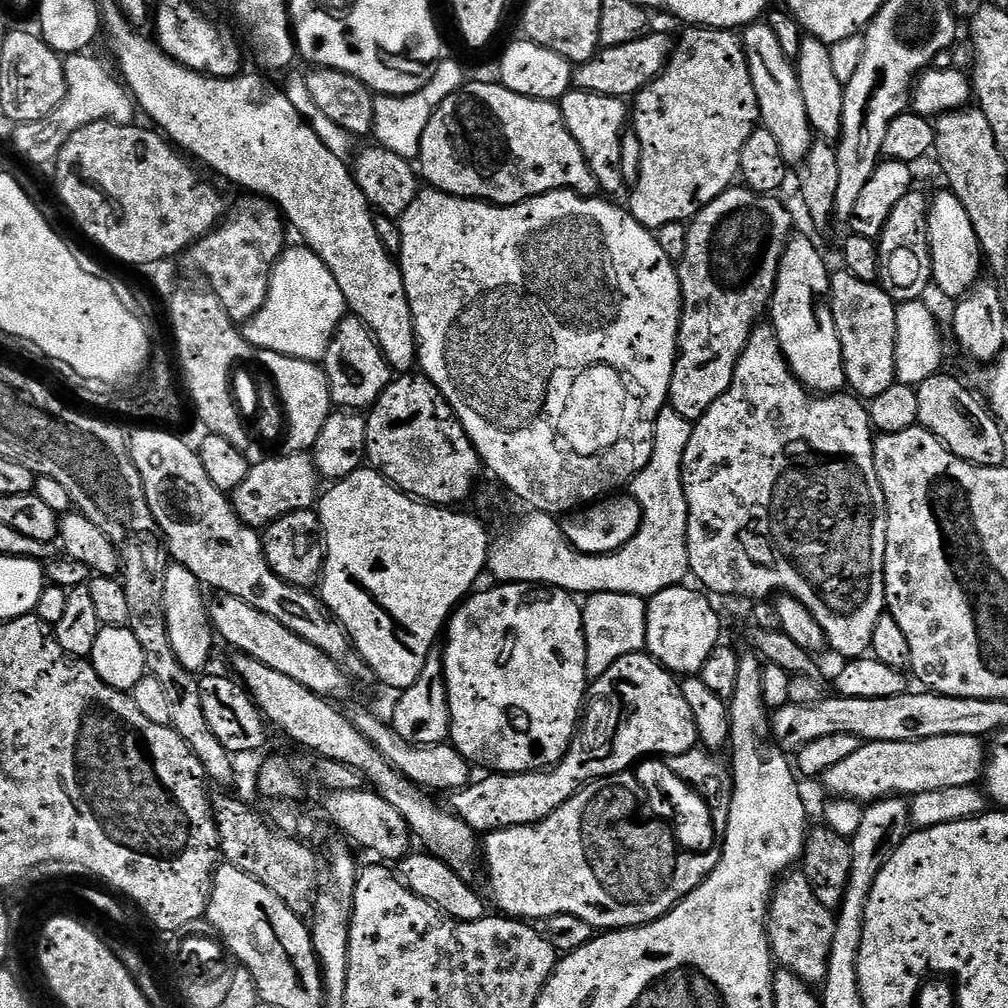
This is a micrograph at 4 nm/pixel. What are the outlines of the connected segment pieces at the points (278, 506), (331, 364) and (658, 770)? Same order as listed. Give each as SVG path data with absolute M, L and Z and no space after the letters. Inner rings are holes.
M288 452L283 455L251 465L246 482L231 492L232 508L240 515L243 524L264 530L286 514L306 512L317 507L322 495L322 477L315 459L308 452Z
M345 315L332 336L322 367L332 395L333 405L340 410L368 410L394 379L394 370L386 362L371 330L357 316Z
M663 759L642 760L635 767L634 775L648 799L649 811L655 817L671 822L677 845L683 851L713 849L717 845L718 833L714 830L714 826L710 826L710 810L705 800L678 774L675 774Z

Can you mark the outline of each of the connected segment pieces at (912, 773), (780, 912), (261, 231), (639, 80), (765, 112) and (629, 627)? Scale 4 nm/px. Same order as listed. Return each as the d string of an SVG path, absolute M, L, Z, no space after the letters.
M950 734L906 742L873 740L861 743L860 748L846 758L846 762L838 762L838 766L826 769L822 783L836 796L848 795L871 802L890 795L911 798L950 786L976 786L981 783L985 772L985 741L979 736Z
M803 871L787 873L777 883L770 901L766 927L773 961L779 967L798 974L798 978L807 984L823 985L826 966L830 962L830 942L834 942L836 917L833 909L822 906L822 902L814 898L814 890L810 890L810 882Z
M248 194L243 198L245 200L238 201L233 208L231 205L224 219L186 253L193 270L208 279L207 287L215 292L226 314L230 314L237 326L253 320L268 301L272 270L286 251L286 221L280 209L263 196Z
M652 32L638 38L638 42L626 42L626 46L601 48L592 60L575 65L572 69L572 82L579 91L619 96L635 97L654 78L658 78L661 70L668 65L674 47L673 37L669 34Z
M767 22L747 25L743 29L742 39L754 94L758 94L760 124L770 130L770 134L774 134L774 139L782 150L782 158L786 158L790 166L803 165L808 151L812 149L814 133L810 118L806 118L806 102L802 99L802 86L798 82L796 65L782 51L774 30L770 30Z
M596 592L583 601L584 609L584 637L586 638L586 674L589 681L598 679L618 658L626 658L626 654L645 651L647 642L647 603L643 596L630 594L610 594L609 592Z

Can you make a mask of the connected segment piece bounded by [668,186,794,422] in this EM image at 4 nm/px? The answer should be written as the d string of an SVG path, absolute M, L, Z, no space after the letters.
M733 186L714 198L687 225L686 254L678 261L682 305L680 343L668 391L668 404L682 418L700 420L726 394L734 378L734 366L738 366L738 358L761 319L760 311L771 305L780 263L794 235L792 216L780 198L776 194L752 192L747 186Z

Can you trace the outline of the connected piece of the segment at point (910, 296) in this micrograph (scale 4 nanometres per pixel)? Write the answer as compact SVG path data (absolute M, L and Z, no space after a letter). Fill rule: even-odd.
M913 190L890 210L890 218L878 241L880 250L879 285L891 300L919 300L932 284L932 255L928 245L929 197Z

